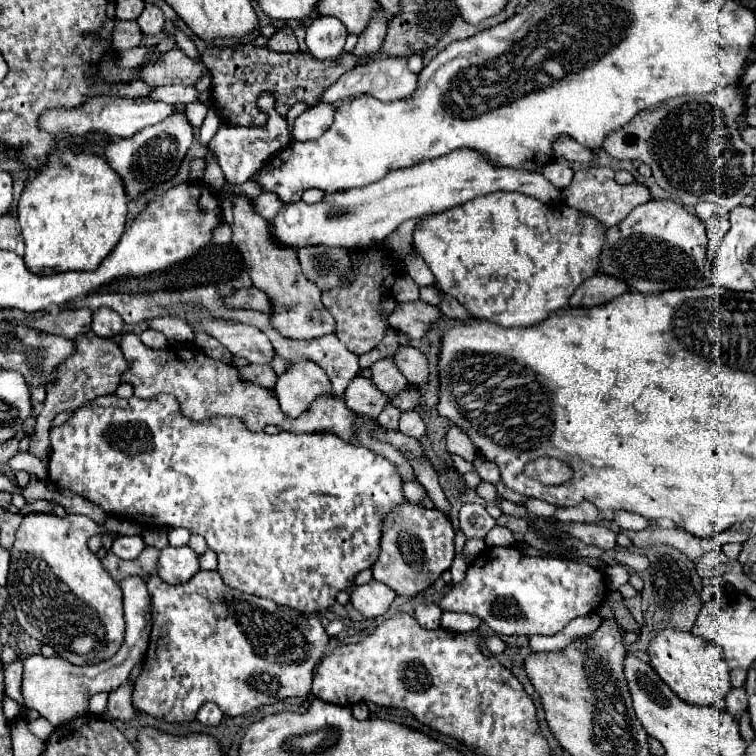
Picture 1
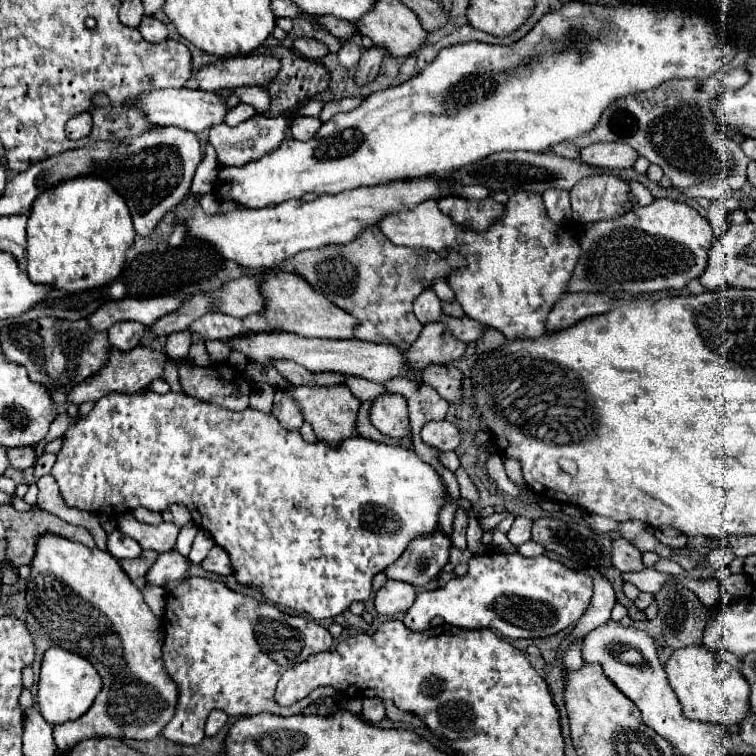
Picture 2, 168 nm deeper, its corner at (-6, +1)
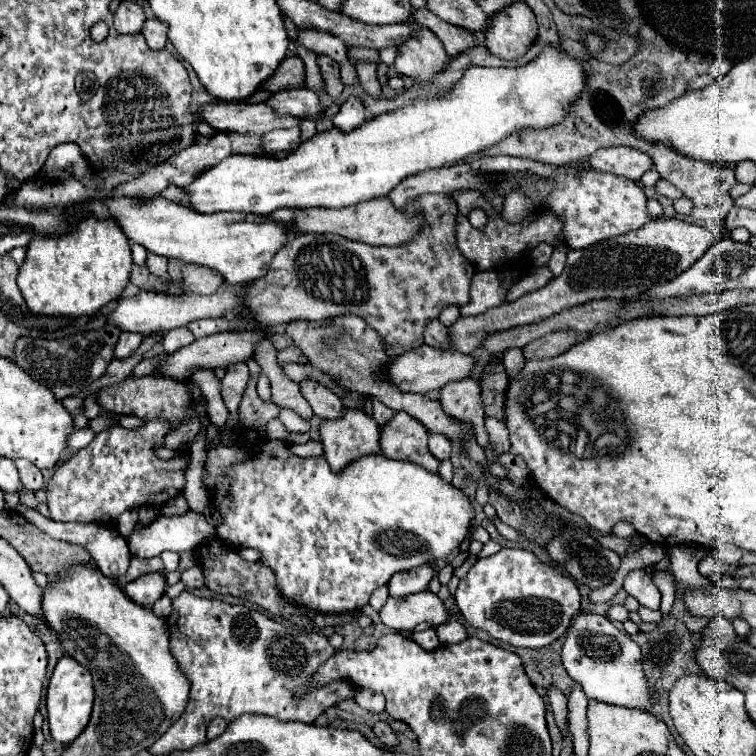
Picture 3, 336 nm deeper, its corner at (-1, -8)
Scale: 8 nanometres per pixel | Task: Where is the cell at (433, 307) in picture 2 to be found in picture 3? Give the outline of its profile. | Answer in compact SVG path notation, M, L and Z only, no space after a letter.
M428 320L424 326L424 342L432 348L442 348L442 350L450 350L450 342L448 342L448 328L438 320Z

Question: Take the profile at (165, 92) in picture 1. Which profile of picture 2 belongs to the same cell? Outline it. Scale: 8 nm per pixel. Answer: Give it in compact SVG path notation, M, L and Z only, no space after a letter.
M241 87L237 91L221 91L223 97L229 97L231 93L237 93L243 103L249 103L261 115L265 115L271 107L271 95L263 87Z

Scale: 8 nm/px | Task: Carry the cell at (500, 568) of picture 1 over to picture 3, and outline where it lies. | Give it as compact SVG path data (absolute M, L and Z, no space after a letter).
M502 548L490 558L480 558L464 582L460 580L456 598L468 626L522 648L544 648L552 644L568 630L572 618L580 612L578 586L522 548Z

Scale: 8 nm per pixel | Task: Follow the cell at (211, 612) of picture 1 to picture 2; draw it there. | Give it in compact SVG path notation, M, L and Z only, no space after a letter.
M189 577L169 593L167 609L163 615L163 629L165 629L165 643L163 643L165 669L171 675L171 679L179 685L179 703L177 703L175 717L163 729L163 735L169 741L181 743L181 745L199 745L205 737L205 731L203 731L205 721L213 709L221 709L233 717L257 715L257 713L273 713L273 715L289 717L289 715L301 713L305 707L313 705L317 699L333 697L337 701L343 701L347 711L357 715L361 713L361 703L363 703L361 699L347 699L343 697L343 693L331 687L329 689L319 687L313 691L313 695L305 697L303 701L291 707L281 707L275 703L273 695L281 675L293 665L305 661L309 655L327 651L333 645L331 633L309 617L293 617L293 615L281 613L277 607L259 603L257 599L237 593L219 581Z

